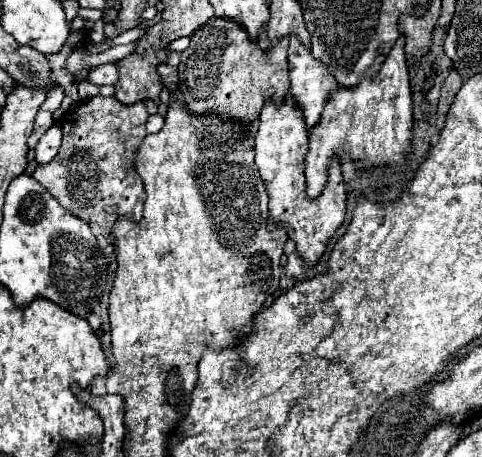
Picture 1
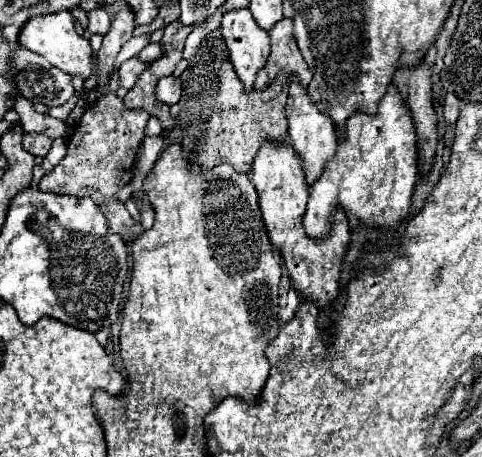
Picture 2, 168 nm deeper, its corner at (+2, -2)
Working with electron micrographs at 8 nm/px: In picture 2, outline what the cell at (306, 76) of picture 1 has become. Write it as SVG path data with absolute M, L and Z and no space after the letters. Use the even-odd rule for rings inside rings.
M291 78L289 82L289 100L287 100L287 122L289 122L289 144L297 152L297 156L303 162L305 170L305 182L307 186L315 184L317 178L323 174L329 160L335 158L337 152L337 136L331 120L327 120L325 114L321 114L315 104L309 100L309 94L297 80Z

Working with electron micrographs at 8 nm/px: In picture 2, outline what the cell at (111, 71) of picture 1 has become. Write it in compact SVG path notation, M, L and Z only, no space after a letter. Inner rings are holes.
M135 56L135 58L131 58L131 60L127 60L125 64L121 64L121 70L119 70L121 86L123 86L123 88L127 88L127 90L131 90L131 88L133 88L133 84L137 82L139 74L141 74L147 66L149 66L149 64L147 64L147 62L143 62L143 60L139 60L137 56Z

